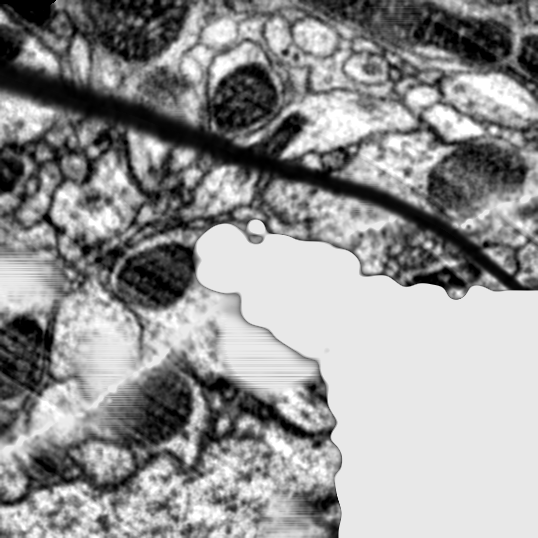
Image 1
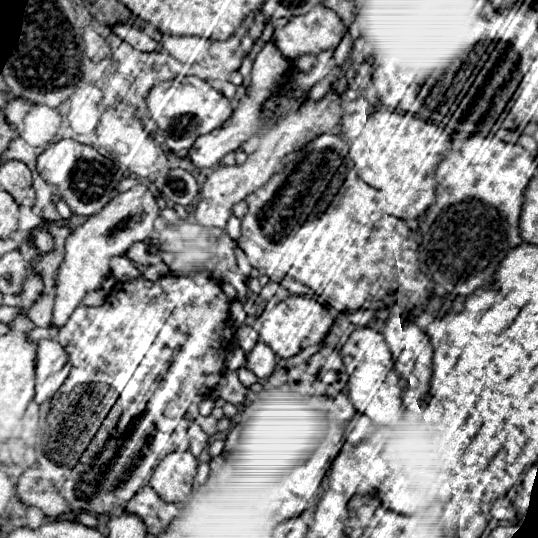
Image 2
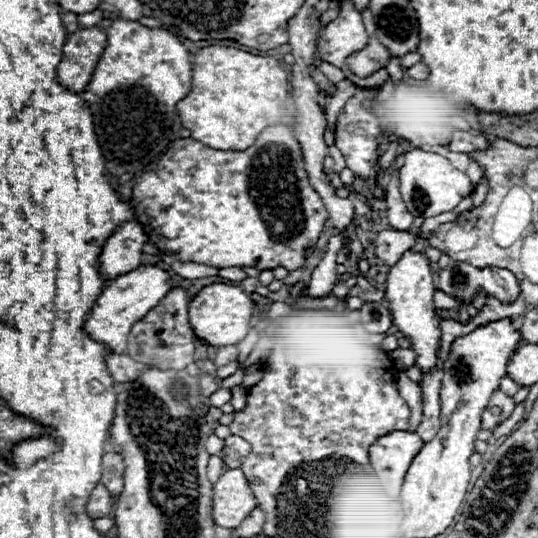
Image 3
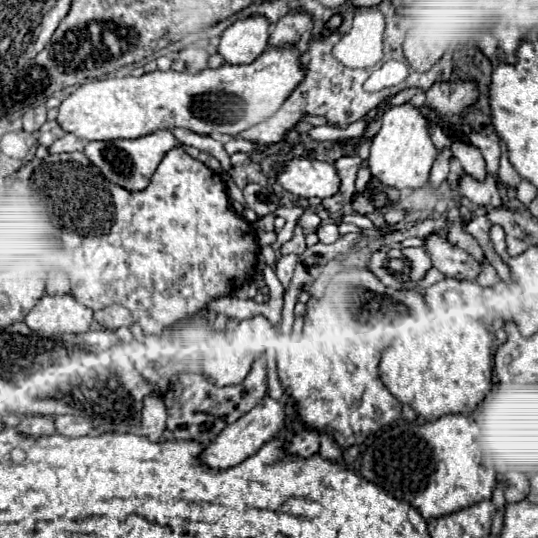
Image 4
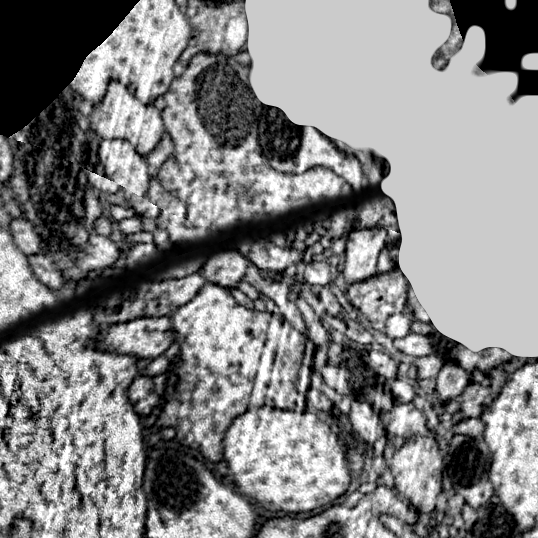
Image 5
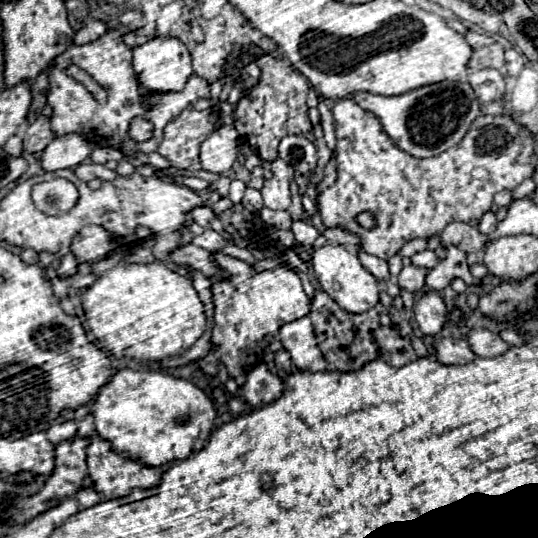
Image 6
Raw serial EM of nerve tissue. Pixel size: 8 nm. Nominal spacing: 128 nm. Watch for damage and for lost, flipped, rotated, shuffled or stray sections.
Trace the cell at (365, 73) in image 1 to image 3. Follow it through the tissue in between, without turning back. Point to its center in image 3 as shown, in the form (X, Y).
(500, 407)

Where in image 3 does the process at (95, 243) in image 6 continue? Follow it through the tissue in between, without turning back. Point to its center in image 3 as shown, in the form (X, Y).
(357, 129)

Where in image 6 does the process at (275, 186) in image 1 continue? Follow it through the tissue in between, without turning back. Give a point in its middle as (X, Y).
(415, 199)

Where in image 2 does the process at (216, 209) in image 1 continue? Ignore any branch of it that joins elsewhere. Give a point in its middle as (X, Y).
(224, 188)

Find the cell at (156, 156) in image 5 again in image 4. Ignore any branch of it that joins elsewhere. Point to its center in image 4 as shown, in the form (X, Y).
(58, 282)

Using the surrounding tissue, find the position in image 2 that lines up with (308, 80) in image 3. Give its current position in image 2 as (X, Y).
(335, 85)

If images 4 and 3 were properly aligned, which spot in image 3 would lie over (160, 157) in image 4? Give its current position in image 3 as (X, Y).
(392, 417)

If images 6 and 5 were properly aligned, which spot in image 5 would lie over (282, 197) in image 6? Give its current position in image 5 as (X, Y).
(284, 243)

